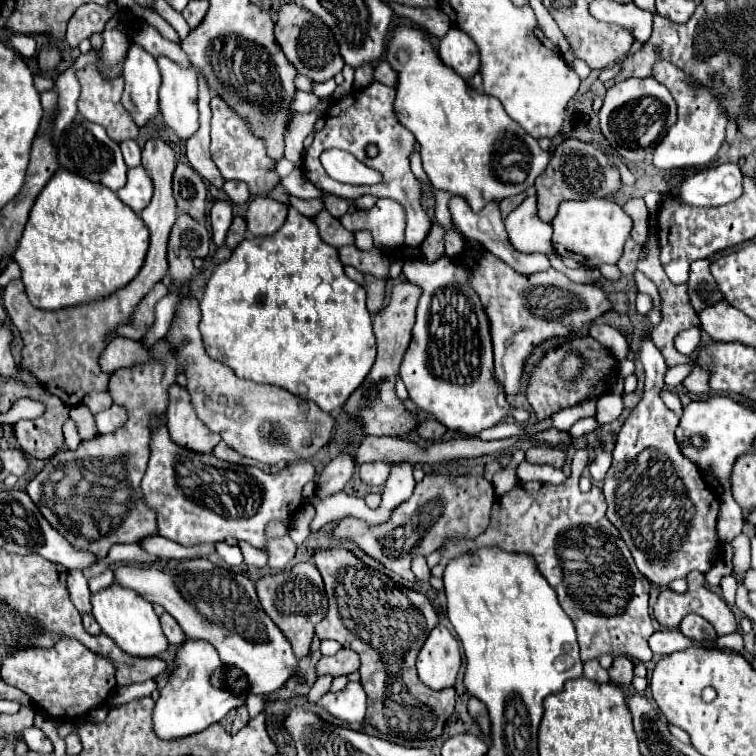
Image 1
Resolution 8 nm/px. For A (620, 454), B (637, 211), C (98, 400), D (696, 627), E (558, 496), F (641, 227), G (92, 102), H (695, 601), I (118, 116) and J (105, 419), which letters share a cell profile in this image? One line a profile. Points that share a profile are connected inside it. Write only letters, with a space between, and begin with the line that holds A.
A
B F
C
D
E
G I
H
J

